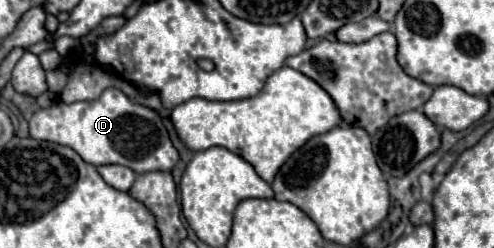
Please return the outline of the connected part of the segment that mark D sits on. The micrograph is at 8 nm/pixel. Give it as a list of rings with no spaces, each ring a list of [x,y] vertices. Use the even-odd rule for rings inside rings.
[[[115,87],[105,89],[97,101],[79,101],[71,105],[57,101],[49,109],[39,109],[29,119],[29,131],[33,139],[71,147],[83,161],[95,167],[123,165],[141,175],[149,171],[171,171],[179,161],[177,149],[171,145],[161,117],[149,107],[131,103]]]

